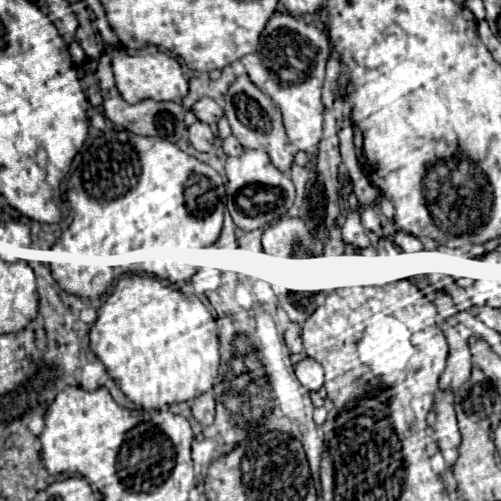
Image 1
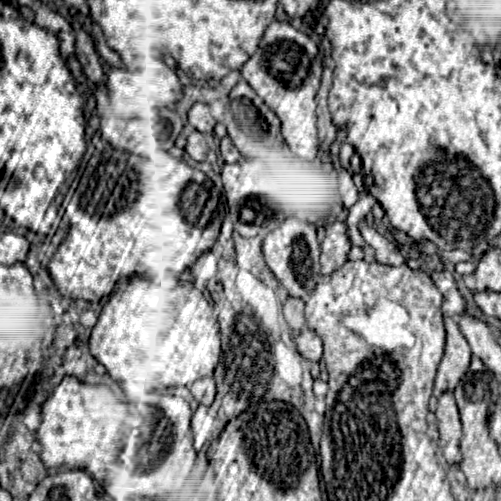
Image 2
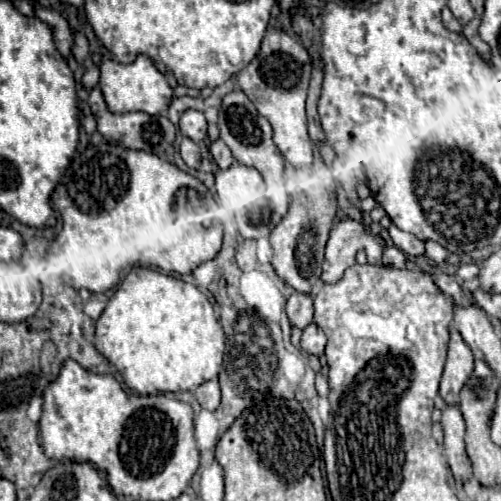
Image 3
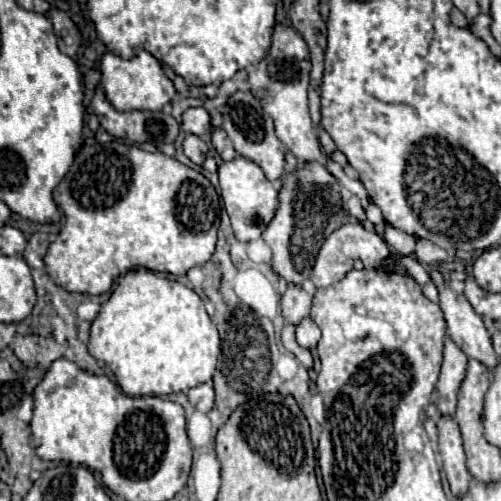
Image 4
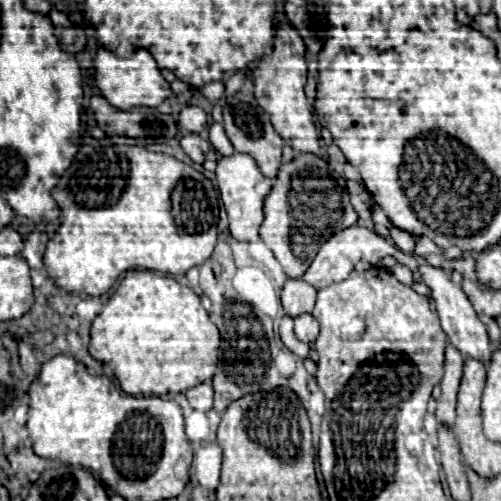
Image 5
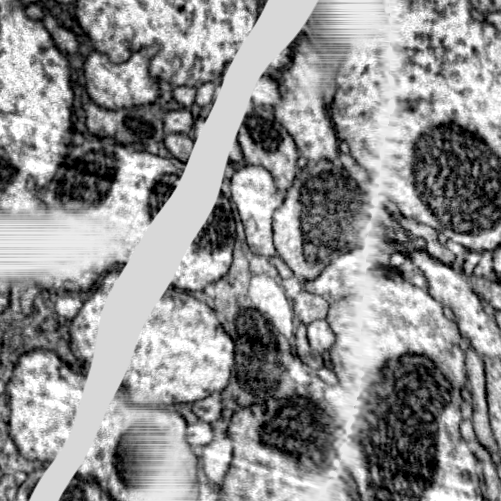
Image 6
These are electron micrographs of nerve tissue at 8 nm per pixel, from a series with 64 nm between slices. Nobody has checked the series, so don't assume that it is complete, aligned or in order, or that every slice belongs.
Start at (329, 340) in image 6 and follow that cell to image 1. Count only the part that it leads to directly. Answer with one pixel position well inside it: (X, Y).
(312, 375)

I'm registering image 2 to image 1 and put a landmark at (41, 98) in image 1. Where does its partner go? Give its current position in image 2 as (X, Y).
(40, 116)

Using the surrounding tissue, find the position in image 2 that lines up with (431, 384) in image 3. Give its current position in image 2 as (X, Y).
(426, 380)

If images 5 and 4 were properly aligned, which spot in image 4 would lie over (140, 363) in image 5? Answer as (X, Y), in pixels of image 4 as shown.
(140, 363)

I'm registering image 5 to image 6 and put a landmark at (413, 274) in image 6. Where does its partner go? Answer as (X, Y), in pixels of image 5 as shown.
(402, 276)

